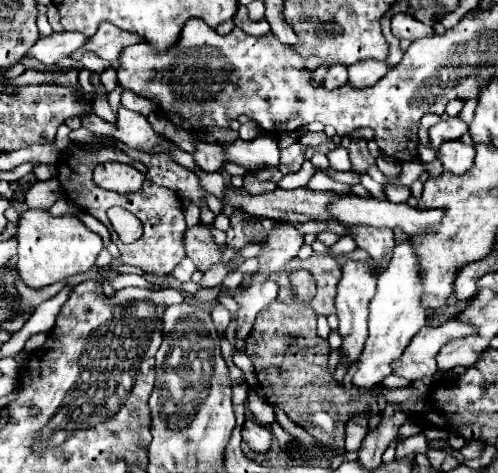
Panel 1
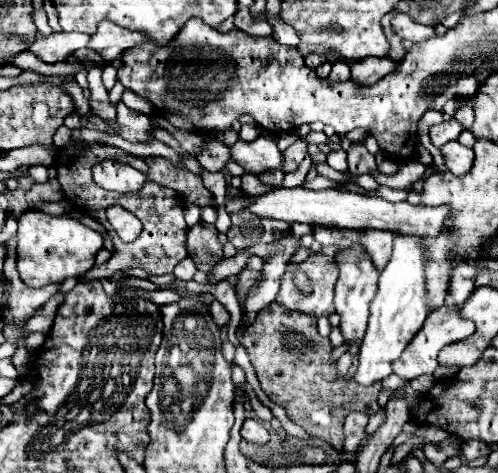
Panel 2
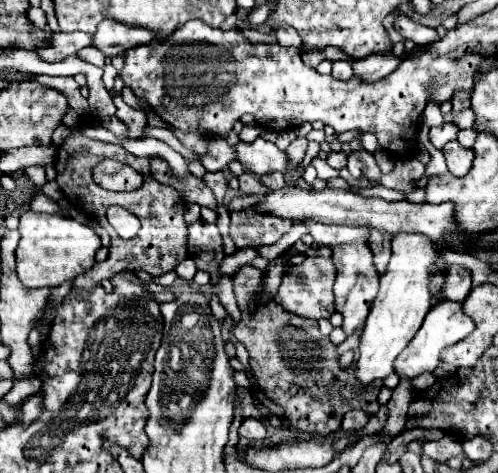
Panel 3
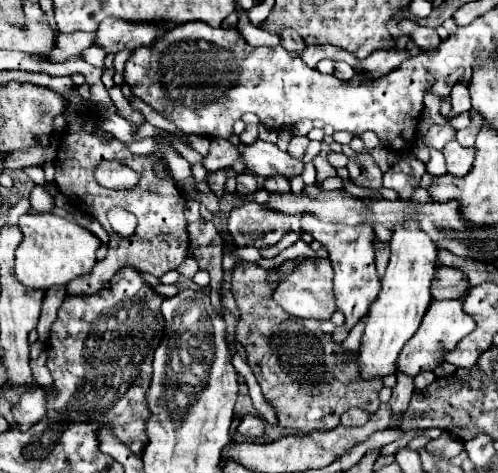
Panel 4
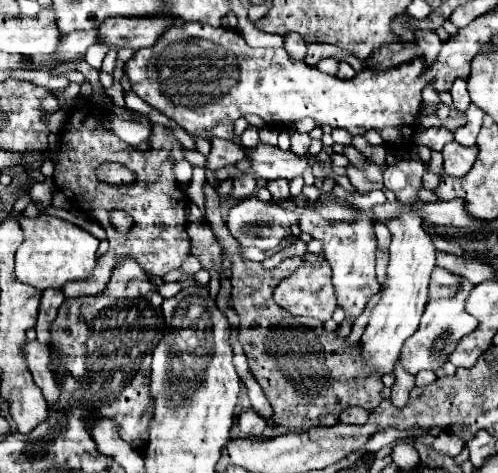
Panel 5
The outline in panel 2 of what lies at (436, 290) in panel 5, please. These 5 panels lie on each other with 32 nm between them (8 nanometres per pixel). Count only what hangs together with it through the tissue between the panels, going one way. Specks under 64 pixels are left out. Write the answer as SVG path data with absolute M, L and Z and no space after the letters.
M458 264L452 272L452 280L450 280L450 296L452 296L452 304L462 306L464 300L468 300L468 296L474 292L474 278L476 278L478 268L472 264Z

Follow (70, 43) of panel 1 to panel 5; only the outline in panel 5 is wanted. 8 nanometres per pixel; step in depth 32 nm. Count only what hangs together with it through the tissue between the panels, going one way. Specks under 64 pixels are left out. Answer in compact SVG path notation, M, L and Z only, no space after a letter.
M98 30L64 34L64 36L60 38L60 48L56 50L56 56L60 56L62 62L82 60L86 48L92 46L92 44L96 44L96 42L98 42Z

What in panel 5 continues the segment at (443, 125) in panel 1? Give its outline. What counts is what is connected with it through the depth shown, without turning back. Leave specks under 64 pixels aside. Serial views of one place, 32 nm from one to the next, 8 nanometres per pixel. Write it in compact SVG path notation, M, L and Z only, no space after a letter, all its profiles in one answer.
M428 128L426 132L416 134L416 142L428 146L430 150L438 150L438 152L444 148L444 144L452 140L454 140L454 134L446 128Z

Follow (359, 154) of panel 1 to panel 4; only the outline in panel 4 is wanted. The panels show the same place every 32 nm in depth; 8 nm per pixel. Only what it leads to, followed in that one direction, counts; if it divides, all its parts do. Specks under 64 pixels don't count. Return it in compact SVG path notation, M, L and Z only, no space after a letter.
M356 154L356 158L350 158L346 168L350 172L350 178L358 186L367 186L363 188L380 188L383 185L383 173L370 154Z

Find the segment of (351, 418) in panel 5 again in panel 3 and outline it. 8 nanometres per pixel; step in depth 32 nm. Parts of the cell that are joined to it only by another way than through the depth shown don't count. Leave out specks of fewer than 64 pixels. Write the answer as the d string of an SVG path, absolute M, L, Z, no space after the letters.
M350 410L350 412L344 416L342 428L344 428L346 432L356 432L356 430L360 430L366 422L368 422L368 414L366 414L366 412L362 412L362 410Z

